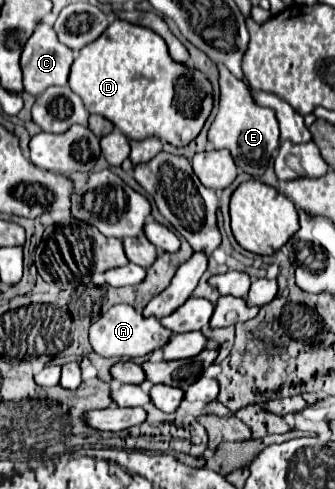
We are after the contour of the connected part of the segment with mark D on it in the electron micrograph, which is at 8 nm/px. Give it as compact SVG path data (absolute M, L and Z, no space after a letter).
M115 20L93 44L85 46L79 52L71 68L69 86L85 102L91 114L99 114L111 120L115 128L119 128L129 140L145 140L151 136L159 136L159 140L181 148L197 138L197 134L201 132L207 120L207 116L201 114L201 104L207 92L205 88L197 90L195 78L193 82L183 82L189 78L191 78L191 70L169 56L169 50L161 36L157 36L149 28L135 26L125 20Z

